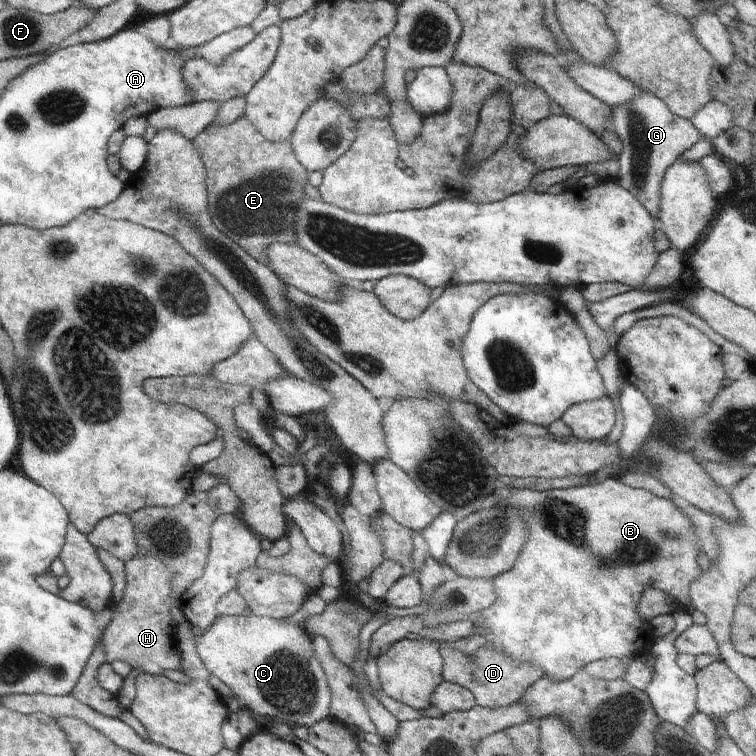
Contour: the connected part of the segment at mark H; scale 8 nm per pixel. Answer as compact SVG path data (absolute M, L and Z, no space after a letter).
M136 554L130 560L125 562L126 586L124 588L123 598L117 604L114 604L112 620L104 629L102 644L106 652L106 660L111 663L114 660L122 660L128 666L135 670L142 670L154 676L163 676L166 670L181 670L180 664L180 646L177 639L177 624L172 619L170 611L177 607L180 610L182 600L172 598L172 574L170 570L162 564L160 558L154 556L138 556Z

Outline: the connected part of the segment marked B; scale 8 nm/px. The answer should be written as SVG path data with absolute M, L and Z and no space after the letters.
M613 476L600 484L548 492L514 488L510 496L498 500L497 506L518 506L530 532L516 566L492 579L496 600L490 608L481 610L480 618L473 624L482 626L487 644L494 650L504 652L516 662L538 666L550 682L568 680L591 662L650 652L655 632L650 622L638 616L638 602L646 586L670 594L677 606L692 604L690 582L702 574L695 557L700 542L692 522L672 500L658 498L648 490L630 488Z

